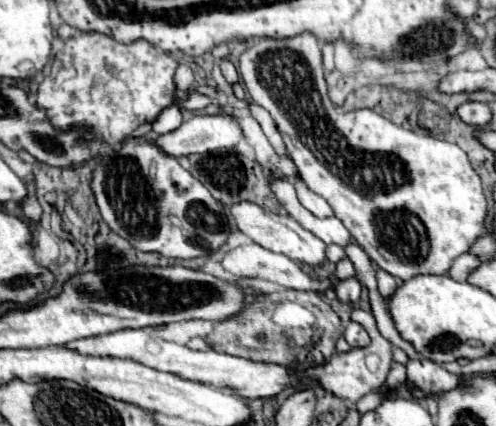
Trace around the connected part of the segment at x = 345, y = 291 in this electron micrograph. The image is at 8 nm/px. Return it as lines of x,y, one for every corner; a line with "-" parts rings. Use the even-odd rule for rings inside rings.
356,277
344,279
336,285
336,297
344,303
356,303
360,299
360,291
362,291
362,285

